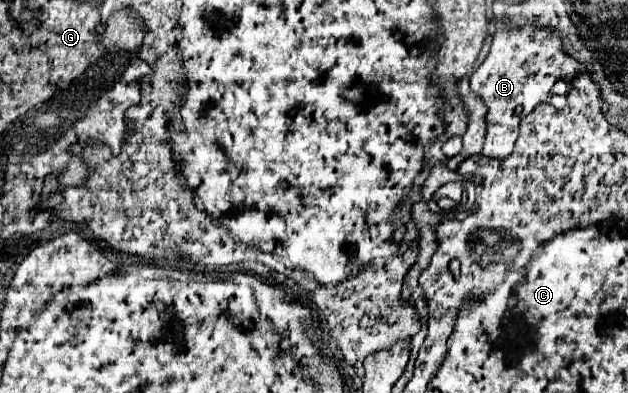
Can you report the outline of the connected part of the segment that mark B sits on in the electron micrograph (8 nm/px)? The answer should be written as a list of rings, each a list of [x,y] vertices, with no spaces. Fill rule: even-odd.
[[[496,21],[496,35],[490,53],[470,77],[470,89],[478,97],[482,97],[488,107],[488,115],[486,115],[488,135],[482,151],[484,155],[498,159],[508,157],[518,139],[520,119],[528,115],[538,103],[550,103],[556,109],[563,107],[562,101],[557,102],[550,95],[552,85],[558,79],[570,81],[578,73],[585,72],[586,67],[582,67],[576,59],[568,57],[560,47],[562,41],[556,31],[536,29],[534,25],[526,25],[526,27],[514,25],[510,31],[506,31],[504,25]]]

